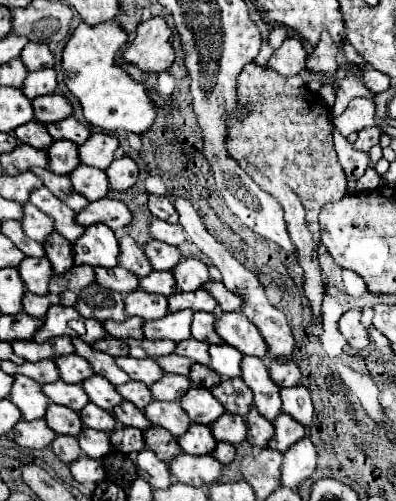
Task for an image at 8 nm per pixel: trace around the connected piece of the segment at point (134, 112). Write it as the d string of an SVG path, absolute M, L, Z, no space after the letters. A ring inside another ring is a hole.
M105 21L99 25L79 23L61 53L61 67L69 93L81 103L85 119L105 131L131 131L145 133L157 115L157 107L149 99L145 87L135 83L123 67L113 63L113 55L125 45L127 33L115 23Z

